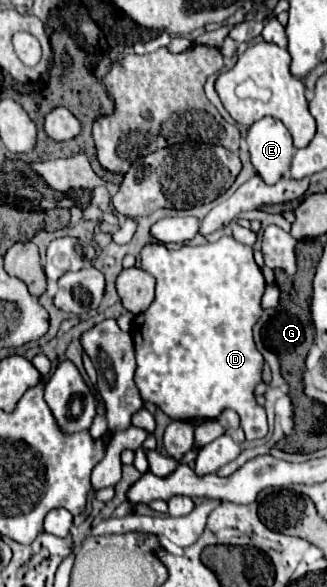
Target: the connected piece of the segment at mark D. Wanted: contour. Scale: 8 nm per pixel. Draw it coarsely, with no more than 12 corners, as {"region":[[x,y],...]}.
{"region":[[232,236],[142,268],[136,388],[172,420],[268,434],[252,328],[266,282]]}

